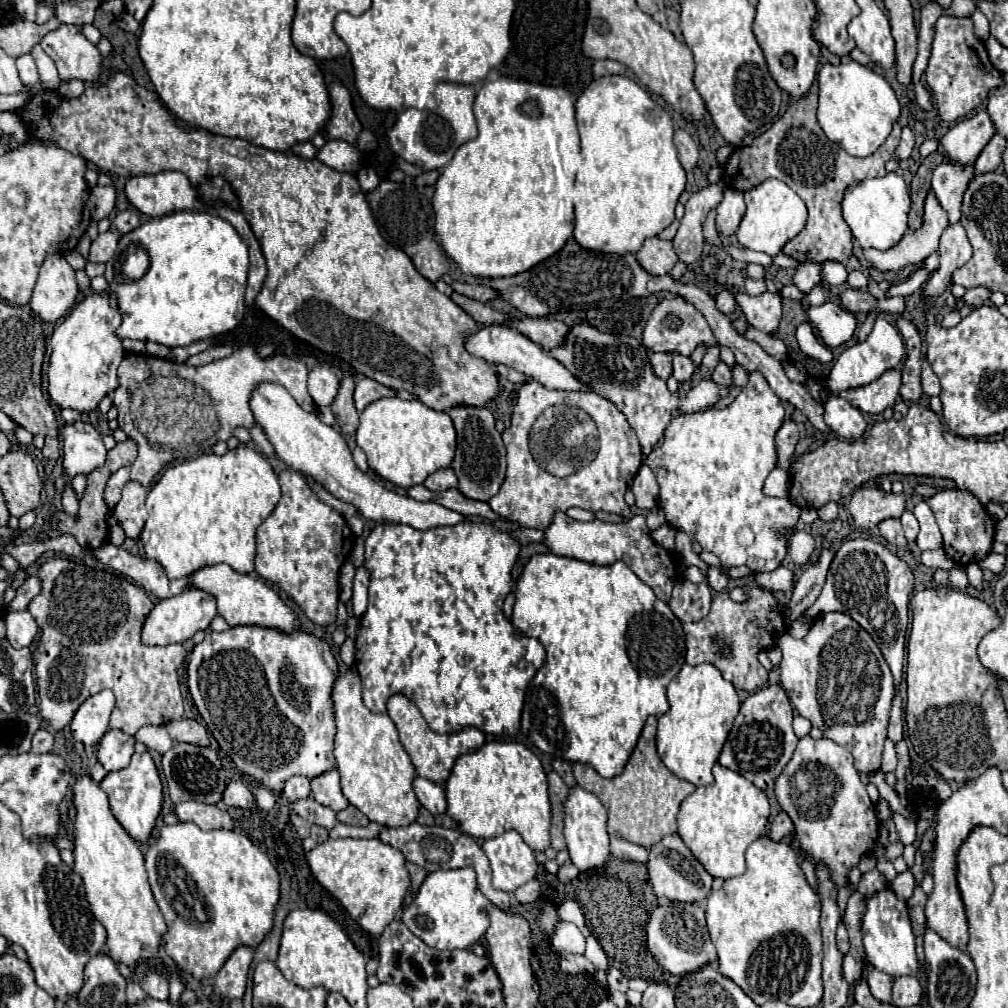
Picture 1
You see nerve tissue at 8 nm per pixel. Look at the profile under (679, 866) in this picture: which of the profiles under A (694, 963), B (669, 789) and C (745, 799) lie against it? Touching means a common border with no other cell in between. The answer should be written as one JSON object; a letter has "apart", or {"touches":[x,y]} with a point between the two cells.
{"A":{"touches":[680,902]},"B":{"touches":[662,838]},"C":{"touches":[694,856]}}

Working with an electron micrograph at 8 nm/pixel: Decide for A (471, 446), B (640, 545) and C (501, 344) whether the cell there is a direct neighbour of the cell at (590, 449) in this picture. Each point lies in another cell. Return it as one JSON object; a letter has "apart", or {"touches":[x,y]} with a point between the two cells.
{"A":{"touches":[505,468]},"B":{"touches":[552,518]},"C":{"touches":[555,388]}}

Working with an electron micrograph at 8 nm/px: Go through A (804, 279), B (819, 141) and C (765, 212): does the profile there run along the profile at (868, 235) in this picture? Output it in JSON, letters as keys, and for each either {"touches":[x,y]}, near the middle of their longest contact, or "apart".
{"A":"apart","B":{"touches":[843,198]},"C":"apart"}

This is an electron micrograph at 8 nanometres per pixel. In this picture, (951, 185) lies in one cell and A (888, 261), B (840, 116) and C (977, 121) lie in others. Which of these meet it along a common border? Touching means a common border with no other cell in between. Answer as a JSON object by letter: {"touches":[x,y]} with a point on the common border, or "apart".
{"A":{"touches":[940,206]},"B":"apart","C":{"touches":[958,164]}}

